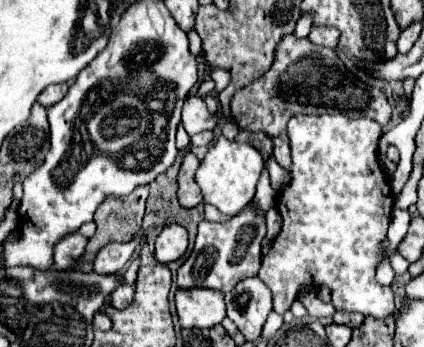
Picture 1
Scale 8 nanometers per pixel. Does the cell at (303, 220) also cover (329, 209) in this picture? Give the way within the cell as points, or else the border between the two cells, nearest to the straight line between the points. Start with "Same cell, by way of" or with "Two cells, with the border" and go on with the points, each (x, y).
Same cell, by way of (317, 215)

